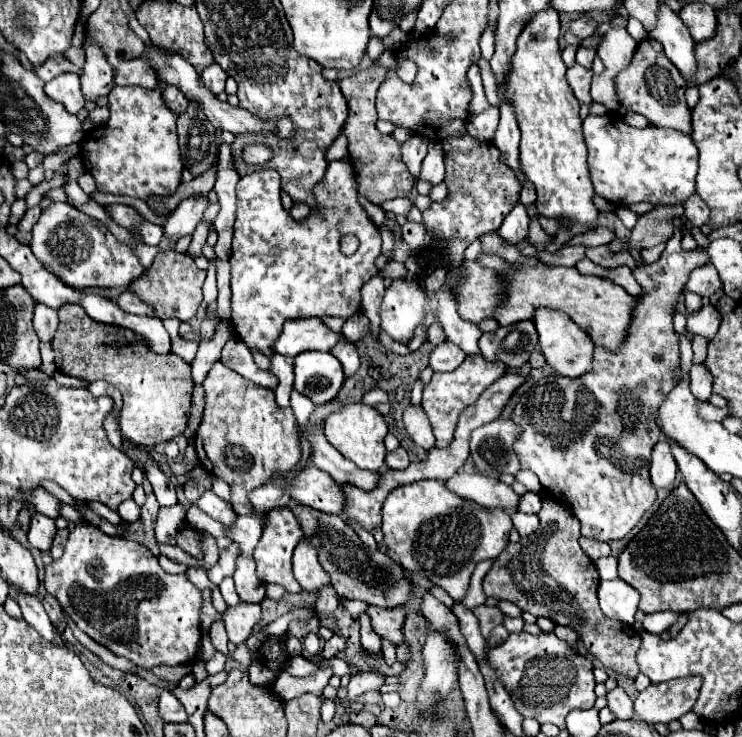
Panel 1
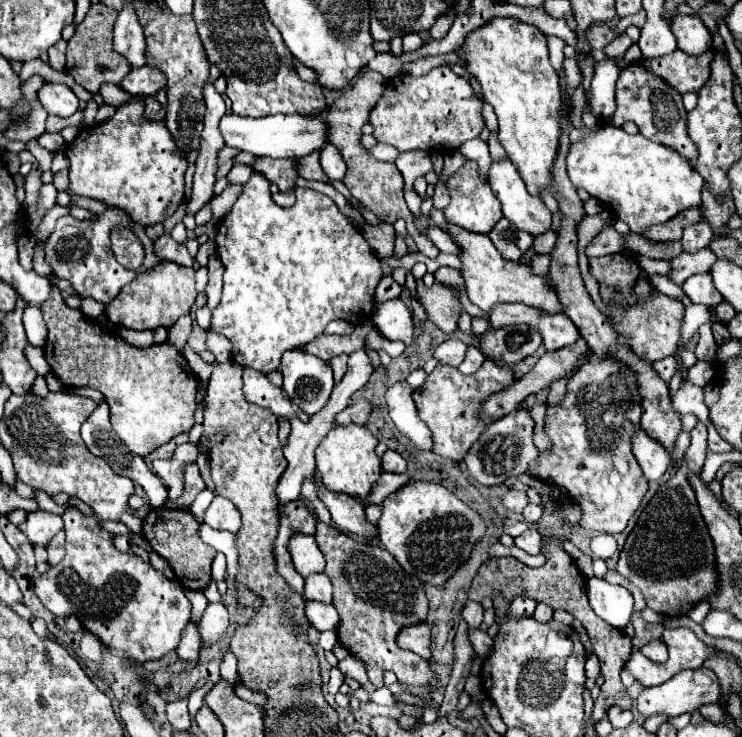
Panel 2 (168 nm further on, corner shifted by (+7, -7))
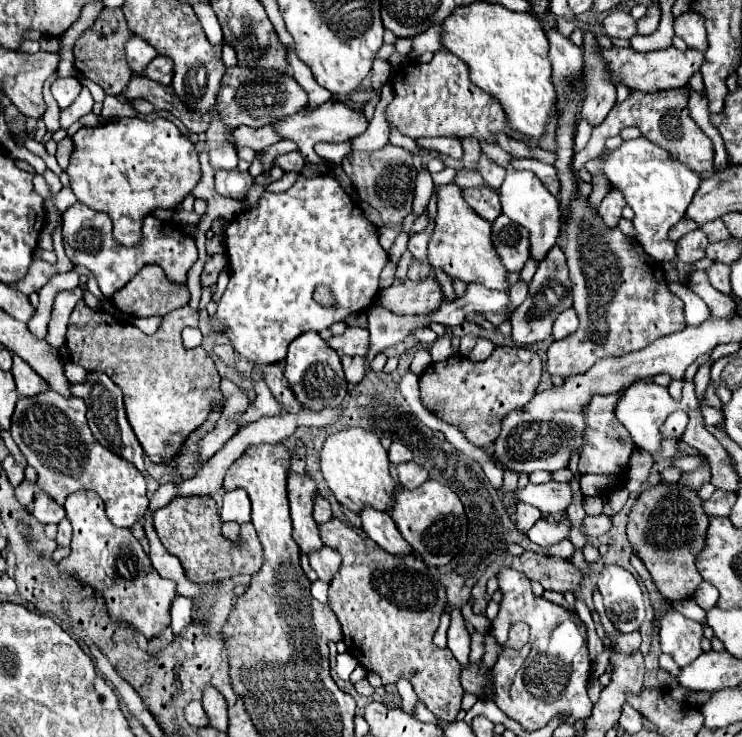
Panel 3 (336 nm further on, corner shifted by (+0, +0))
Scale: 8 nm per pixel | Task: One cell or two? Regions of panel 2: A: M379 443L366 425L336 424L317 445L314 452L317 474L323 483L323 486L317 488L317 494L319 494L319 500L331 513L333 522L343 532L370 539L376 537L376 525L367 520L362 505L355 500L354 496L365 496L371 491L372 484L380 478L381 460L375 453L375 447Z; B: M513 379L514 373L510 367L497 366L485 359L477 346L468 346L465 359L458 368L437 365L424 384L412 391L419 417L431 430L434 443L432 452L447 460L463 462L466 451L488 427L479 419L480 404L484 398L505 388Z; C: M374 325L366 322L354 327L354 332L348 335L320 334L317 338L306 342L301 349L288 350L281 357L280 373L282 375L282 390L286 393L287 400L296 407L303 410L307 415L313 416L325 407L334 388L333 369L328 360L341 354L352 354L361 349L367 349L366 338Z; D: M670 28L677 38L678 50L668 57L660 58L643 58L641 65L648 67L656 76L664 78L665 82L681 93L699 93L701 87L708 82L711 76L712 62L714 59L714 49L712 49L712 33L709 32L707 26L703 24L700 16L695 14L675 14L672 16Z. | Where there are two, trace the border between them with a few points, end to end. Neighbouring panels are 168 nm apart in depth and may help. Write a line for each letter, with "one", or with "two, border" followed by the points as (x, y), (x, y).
A: two, border (323, 485), (338, 491), (353, 497)
B: two, border (486, 359), (473, 373), (463, 373), (458, 368)
C: two, border (300, 350), (311, 353), (327, 362)
D: two, border (678, 49), (680, 48), (688, 54), (700, 54), (709, 48), (711, 49)

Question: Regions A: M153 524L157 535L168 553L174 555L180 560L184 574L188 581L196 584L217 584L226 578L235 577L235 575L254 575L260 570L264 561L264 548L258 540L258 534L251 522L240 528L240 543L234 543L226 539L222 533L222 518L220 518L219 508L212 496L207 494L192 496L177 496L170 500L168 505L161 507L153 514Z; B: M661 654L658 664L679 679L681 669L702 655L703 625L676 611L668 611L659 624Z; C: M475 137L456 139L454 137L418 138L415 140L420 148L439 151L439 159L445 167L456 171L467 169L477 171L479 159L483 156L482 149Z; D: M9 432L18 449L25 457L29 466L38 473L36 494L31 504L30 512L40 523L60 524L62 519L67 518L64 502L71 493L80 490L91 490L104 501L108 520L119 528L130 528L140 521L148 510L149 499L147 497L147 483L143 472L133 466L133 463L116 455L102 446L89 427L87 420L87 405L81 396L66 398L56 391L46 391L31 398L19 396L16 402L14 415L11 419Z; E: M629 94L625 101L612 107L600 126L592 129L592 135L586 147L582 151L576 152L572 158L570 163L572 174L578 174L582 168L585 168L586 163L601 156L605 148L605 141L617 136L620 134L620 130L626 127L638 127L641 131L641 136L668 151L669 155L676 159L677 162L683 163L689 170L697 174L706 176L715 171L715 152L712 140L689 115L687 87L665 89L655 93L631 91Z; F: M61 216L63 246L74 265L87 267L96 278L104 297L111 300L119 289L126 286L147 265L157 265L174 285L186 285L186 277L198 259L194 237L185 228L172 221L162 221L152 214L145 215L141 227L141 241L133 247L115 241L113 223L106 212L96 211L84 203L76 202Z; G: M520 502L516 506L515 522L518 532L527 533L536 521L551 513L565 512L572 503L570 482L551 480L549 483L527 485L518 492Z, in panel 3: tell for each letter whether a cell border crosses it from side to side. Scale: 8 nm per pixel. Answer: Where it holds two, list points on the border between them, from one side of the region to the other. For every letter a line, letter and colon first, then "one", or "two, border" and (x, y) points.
A: one
B: two, border (661, 653), (667, 654), (681, 668)
C: two, border (461, 140), (463, 153), (459, 159), (447, 154), (440, 154)
D: two, border (38, 489), (46, 491), (62, 505)
E: one
F: one
G: two, border (520, 502), (528, 502), (535, 506), (544, 516)

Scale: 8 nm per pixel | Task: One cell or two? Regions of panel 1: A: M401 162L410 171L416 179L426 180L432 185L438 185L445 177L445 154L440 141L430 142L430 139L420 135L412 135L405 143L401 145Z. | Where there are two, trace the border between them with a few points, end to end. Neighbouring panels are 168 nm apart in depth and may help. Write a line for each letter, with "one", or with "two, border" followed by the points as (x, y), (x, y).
A: two, border (431, 142), (422, 160), (419, 178)

